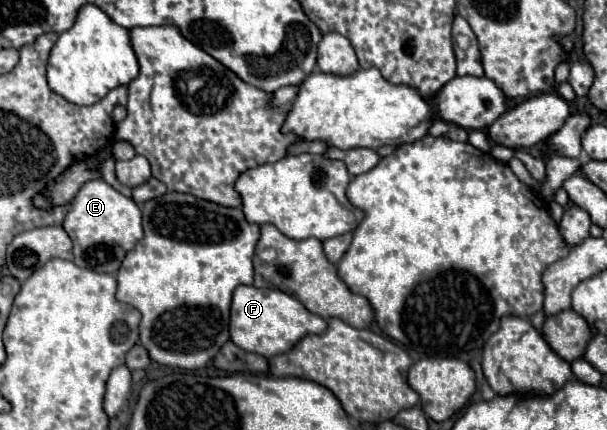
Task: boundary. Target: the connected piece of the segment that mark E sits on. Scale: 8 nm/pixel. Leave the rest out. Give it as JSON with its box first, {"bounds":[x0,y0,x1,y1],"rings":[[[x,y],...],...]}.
{"bounds":[63,179,143,275],"rings":[[[91,179],[79,189],[63,219],[63,229],[73,241],[73,263],[77,267],[111,275],[117,273],[125,253],[143,237],[141,211],[135,201],[115,191],[103,179]]]}

